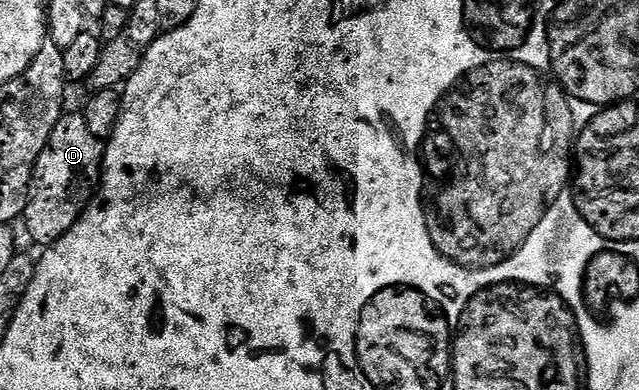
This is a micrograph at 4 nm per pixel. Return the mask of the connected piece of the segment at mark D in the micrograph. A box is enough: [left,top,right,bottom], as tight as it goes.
[24,114,105,224]

